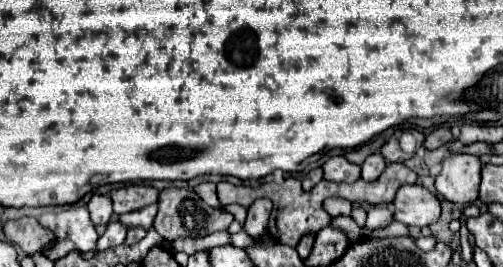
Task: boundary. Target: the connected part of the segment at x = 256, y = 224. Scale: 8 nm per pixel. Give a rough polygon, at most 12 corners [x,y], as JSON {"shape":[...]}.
{"shape":[[259,198],[247,210],[245,232],[259,238],[267,232],[271,200]]}

